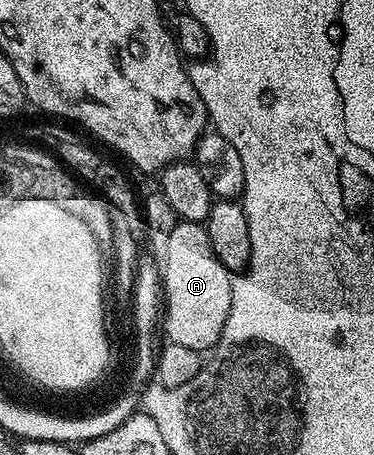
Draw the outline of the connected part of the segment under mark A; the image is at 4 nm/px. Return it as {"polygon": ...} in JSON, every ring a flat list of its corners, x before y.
{"polygon":[[179,220,168,238,168,251,160,258,160,270,168,341,199,351,213,350,230,314,232,274,216,259,216,251,212,251,199,222]]}

